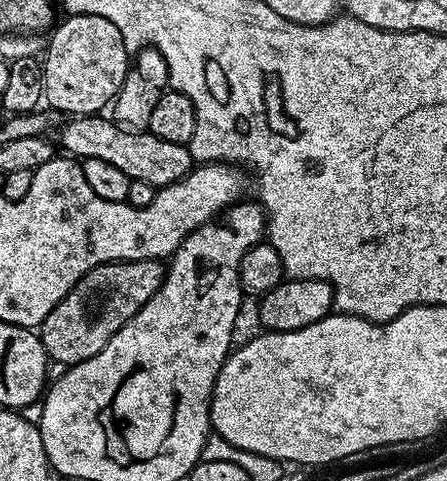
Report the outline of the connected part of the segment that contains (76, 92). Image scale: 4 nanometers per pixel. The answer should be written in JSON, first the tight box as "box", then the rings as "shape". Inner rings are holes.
{"box":[43,16,131,117],"shape":[[[69,16],[59,24],[52,29],[49,49],[43,55],[44,103],[58,113],[69,112],[65,114],[74,117],[92,116],[108,109],[119,86],[123,86],[123,78],[131,71],[131,52],[125,47],[115,22],[98,16]]]}

